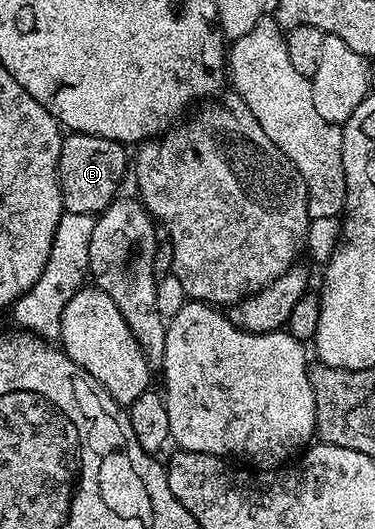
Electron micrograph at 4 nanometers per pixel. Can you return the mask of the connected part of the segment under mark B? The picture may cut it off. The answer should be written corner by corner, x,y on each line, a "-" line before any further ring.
70,133
62,140
58,180
62,190
62,206
66,211
81,215
102,214
115,199
119,198
118,186
128,175
127,148
108,137

